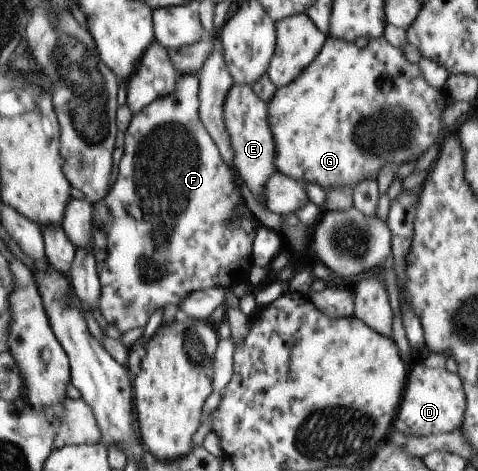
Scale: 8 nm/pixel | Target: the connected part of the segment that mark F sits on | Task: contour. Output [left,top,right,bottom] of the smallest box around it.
[91,74,254,333]

